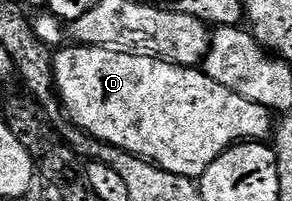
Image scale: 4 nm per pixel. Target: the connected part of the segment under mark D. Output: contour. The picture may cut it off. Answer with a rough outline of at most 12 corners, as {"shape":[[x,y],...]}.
{"shape":[[52,57],[87,135],[199,180],[273,112],[202,69]]}

